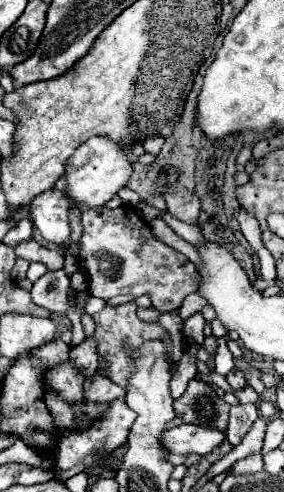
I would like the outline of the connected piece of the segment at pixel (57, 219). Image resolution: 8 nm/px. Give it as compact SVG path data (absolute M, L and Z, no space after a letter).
M55 188L35 196L29 208L29 218L41 232L43 240L49 244L67 242L71 232L67 216L69 216L69 200L65 200L65 196Z

